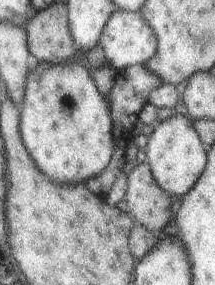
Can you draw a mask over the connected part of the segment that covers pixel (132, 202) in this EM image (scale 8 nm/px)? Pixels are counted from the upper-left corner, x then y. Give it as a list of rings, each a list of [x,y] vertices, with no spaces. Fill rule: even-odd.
[[[146,161],[129,166],[122,206],[136,225],[143,225],[145,229],[156,233],[163,231],[169,223],[173,201],[174,198],[157,185]]]

